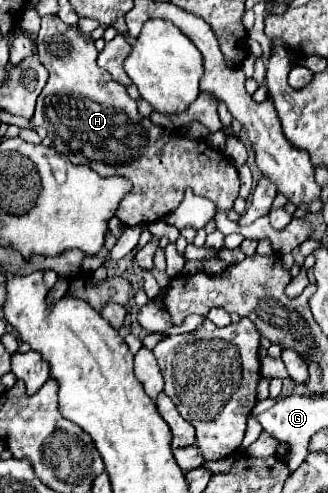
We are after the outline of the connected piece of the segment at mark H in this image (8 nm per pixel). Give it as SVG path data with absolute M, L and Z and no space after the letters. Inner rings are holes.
M44 16L36 44L40 62L50 72L50 78L38 96L32 122L48 130L52 146L66 154L70 162L90 166L102 176L122 174L132 180L132 192L116 210L116 216L126 226L150 224L164 218L178 208L186 190L192 190L196 196L204 196L216 204L214 220L222 234L240 230L238 234L244 238L262 240L262 230L266 230L266 240L272 242L276 254L292 252L312 234L312 226L304 218L292 220L282 230L276 230L268 216L262 216L250 224L250 228L238 228L238 224L228 218L230 202L236 200L240 188L234 164L228 162L220 150L212 150L208 142L178 136L140 116L126 86L112 80L112 76L96 64L98 50L94 48L94 40L82 36L76 26L64 24L58 16Z

